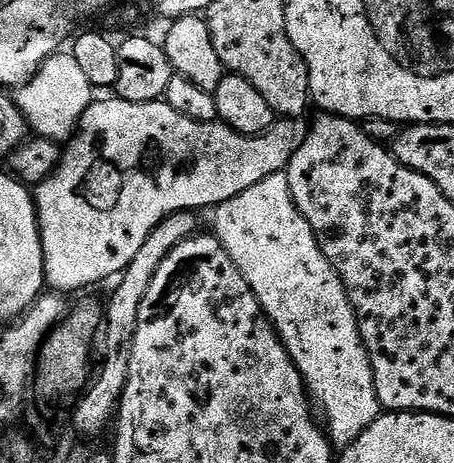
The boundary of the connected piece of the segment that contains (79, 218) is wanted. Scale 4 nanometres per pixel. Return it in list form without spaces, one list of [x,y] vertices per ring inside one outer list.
[[[119,98],[112,100],[97,99],[88,109],[86,114],[80,119],[80,126],[76,130],[76,135],[67,141],[62,152],[60,165],[43,182],[35,185],[34,199],[36,201],[36,221],[40,224],[40,241],[42,242],[42,254],[44,255],[44,278],[49,289],[60,294],[76,292],[79,288],[88,288],[91,284],[96,284],[99,280],[108,280],[119,277],[120,273],[138,254],[142,242],[150,238],[152,231],[162,223],[165,218],[175,212],[190,212],[201,210],[200,208],[215,209],[216,205],[242,194],[242,190],[250,190],[250,186],[258,186],[266,178],[274,174],[284,172],[288,163],[292,161],[292,155],[302,146],[305,133],[301,132],[279,132],[279,127],[267,128],[262,134],[257,136],[247,136],[241,132],[235,132],[229,124],[217,122],[216,120],[195,120],[178,110],[174,106],[165,104],[163,99],[151,100],[150,102],[126,102]]]

